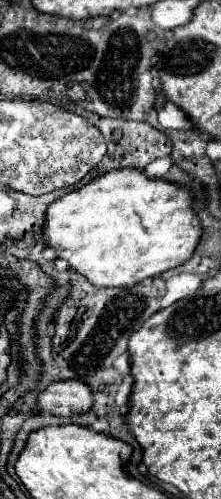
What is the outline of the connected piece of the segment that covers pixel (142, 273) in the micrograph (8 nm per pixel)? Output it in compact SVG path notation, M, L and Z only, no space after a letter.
M134 167L112 169L48 207L44 239L92 285L132 287L192 257L204 233L192 203L192 193L178 183L148 177Z

